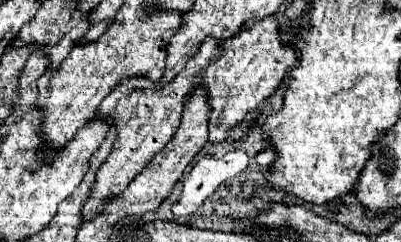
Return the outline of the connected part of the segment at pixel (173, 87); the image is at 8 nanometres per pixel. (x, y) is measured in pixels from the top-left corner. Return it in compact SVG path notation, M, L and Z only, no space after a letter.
M206 37L198 53L190 57L186 67L174 77L174 81L162 83L162 81L150 81L148 77L126 77L100 103L96 113L108 117L110 123L118 125L118 139L114 143L112 155L100 165L96 173L96 185L92 187L92 195L82 209L84 219L94 219L98 213L102 213L102 207L110 199L110 195L122 193L126 185L150 163L150 159L174 137L182 119L188 93L192 93L192 89L198 85L202 69L206 69L206 65L210 65L210 61L214 61L214 57L218 57L220 53L222 53L222 43L220 41L214 43L214 37Z

